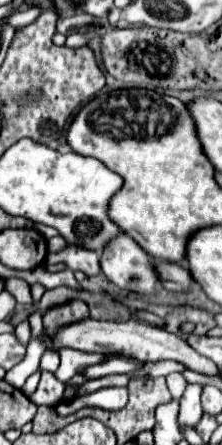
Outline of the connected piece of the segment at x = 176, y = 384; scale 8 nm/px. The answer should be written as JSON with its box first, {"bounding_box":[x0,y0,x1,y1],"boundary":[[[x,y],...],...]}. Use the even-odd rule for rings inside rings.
{"bounding_box":[167,373,187,399],"boundary":[[[169,373],[167,375],[167,387],[169,387],[169,391],[171,391],[171,395],[175,399],[181,399],[181,395],[183,395],[183,391],[187,387],[187,381],[185,381],[185,377],[181,373]]]}

